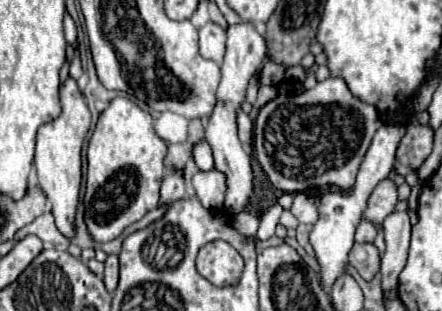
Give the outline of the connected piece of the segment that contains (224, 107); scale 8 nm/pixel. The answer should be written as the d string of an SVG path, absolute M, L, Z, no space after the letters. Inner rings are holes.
M240 23L240 25L230 25L228 27L228 45L226 45L226 55L220 65L222 71L222 81L218 87L218 103L208 119L206 125L206 141L210 143L214 151L214 161L216 169L224 173L226 177L226 209L232 209L232 213L244 211L252 199L254 193L254 175L252 175L252 165L250 165L250 155L244 151L240 139L238 139L238 111L242 109L242 103L246 101L246 87L250 77L258 71L262 65L262 59L266 55L266 41L260 35L258 27L254 23Z

